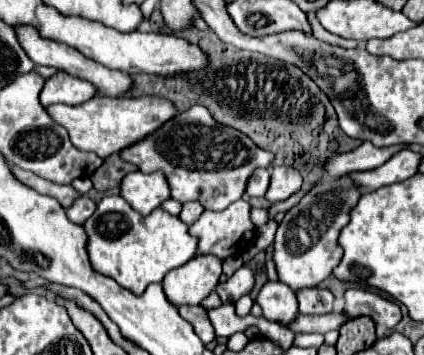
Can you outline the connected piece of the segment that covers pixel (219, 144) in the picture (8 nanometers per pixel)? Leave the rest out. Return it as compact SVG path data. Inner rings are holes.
M194 104L164 122L156 132L118 152L124 162L138 166L140 172L162 172L170 186L170 198L178 202L198 200L204 210L224 210L244 194L244 182L258 166L268 166L272 154L260 150L242 132L218 124L212 114Z

